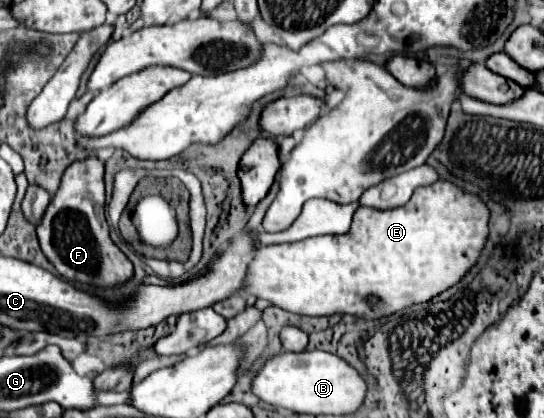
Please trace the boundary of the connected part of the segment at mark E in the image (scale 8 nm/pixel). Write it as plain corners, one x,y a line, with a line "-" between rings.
436,181
434,185
428,185
424,189
416,189
416,193
412,195
412,201
408,201
402,207
396,209
388,209
388,211
372,211
372,209
356,209
354,213
354,221
352,221
352,233
348,233
348,237
332,237
332,235
324,235
324,237
312,237
308,241
298,241
298,243
282,243
282,245
268,245
268,247
260,247
256,251
256,255
250,259
248,269
246,269
246,277
244,283
240,287
240,295
244,297
256,297
256,299
266,299
272,305
290,311
290,313
298,313
298,315
334,315
334,313
350,313
362,319
380,319
386,315
392,315
408,305
414,303
422,303
422,301
430,301
434,295
442,293
444,289
452,287
454,283
458,283
466,271
476,263
486,235
488,235
488,217
490,211
488,207
470,193
464,193
462,189
458,189
456,185
448,183
448,181

